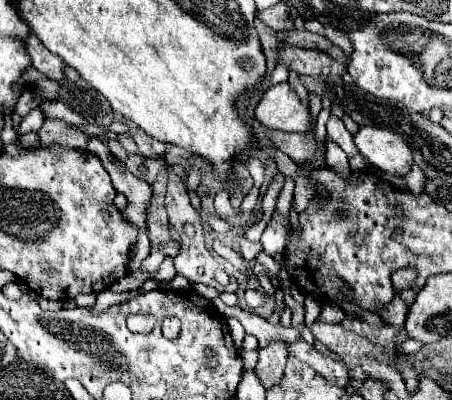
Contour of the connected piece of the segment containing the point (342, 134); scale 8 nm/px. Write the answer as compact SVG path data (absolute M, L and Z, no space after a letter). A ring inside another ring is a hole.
M335 116L329 118L329 122L327 122L327 134L341 146L341 150L343 150L349 158L359 152L357 146L353 144L353 138L351 138L349 130L343 126L341 118L335 118Z

